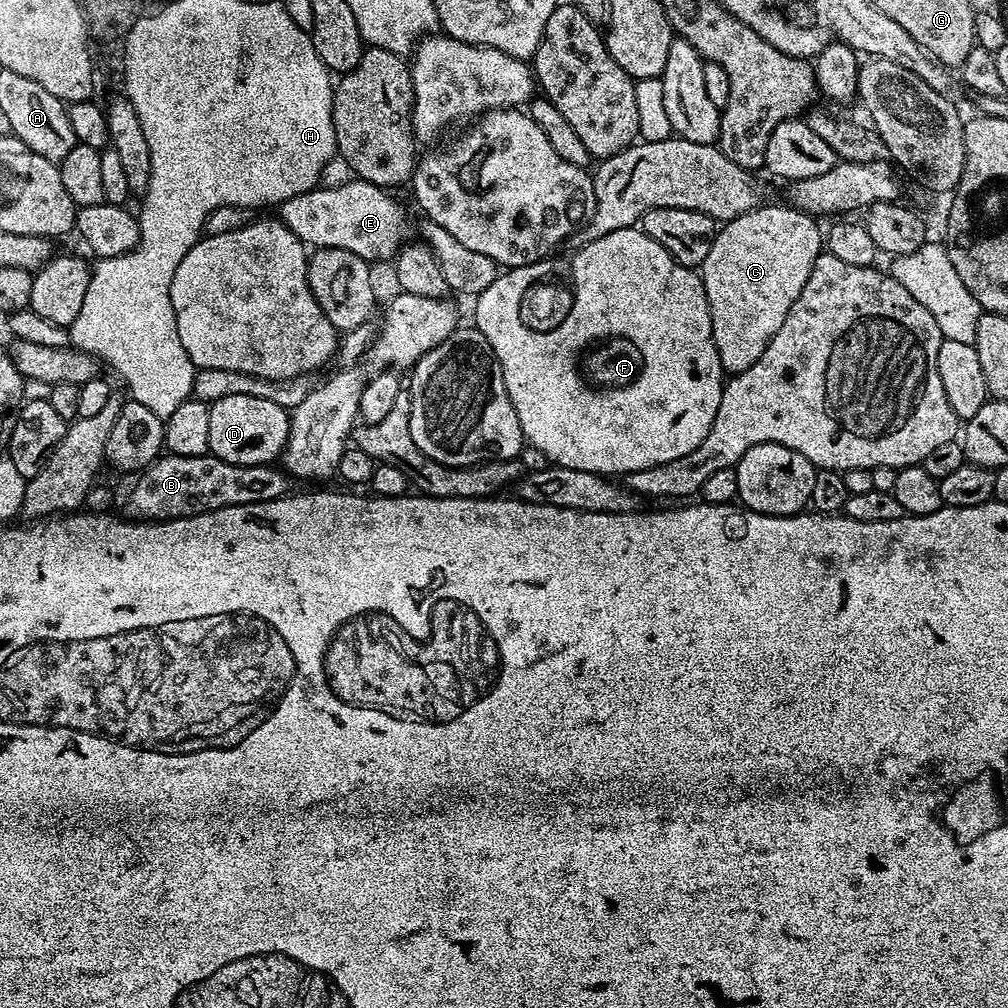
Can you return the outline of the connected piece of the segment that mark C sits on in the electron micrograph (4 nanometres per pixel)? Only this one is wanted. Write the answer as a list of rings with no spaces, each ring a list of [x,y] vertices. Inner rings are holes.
[[[783,203],[767,204],[727,221],[717,231],[710,254],[706,254],[698,269],[710,306],[714,346],[728,374],[750,370],[750,366],[762,358],[762,350],[770,346],[770,338],[774,338],[778,326],[786,322],[790,306],[794,306],[798,294],[802,294],[802,286],[806,286],[806,278],[810,278],[810,270],[814,270],[814,262],[822,254],[822,228],[813,217]]]

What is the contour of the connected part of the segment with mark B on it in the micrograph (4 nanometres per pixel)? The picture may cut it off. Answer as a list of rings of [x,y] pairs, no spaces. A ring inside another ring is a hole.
[[[161,455],[152,461],[135,477],[136,485],[128,496],[129,517],[140,522],[159,522],[173,520],[179,516],[197,516],[203,512],[222,510],[226,506],[246,506],[254,502],[270,502],[289,495],[290,477],[283,467],[272,464],[255,464],[254,466],[238,466],[230,462],[222,462],[222,458],[207,456],[174,456]]]

